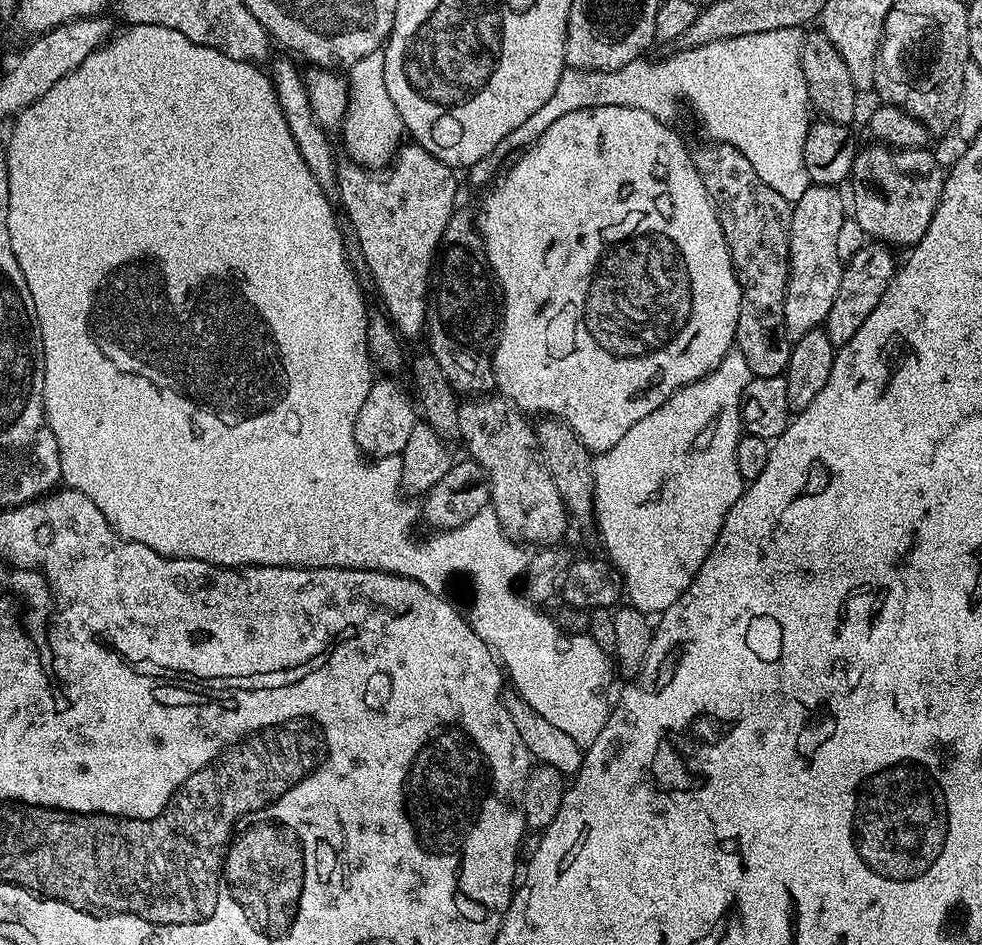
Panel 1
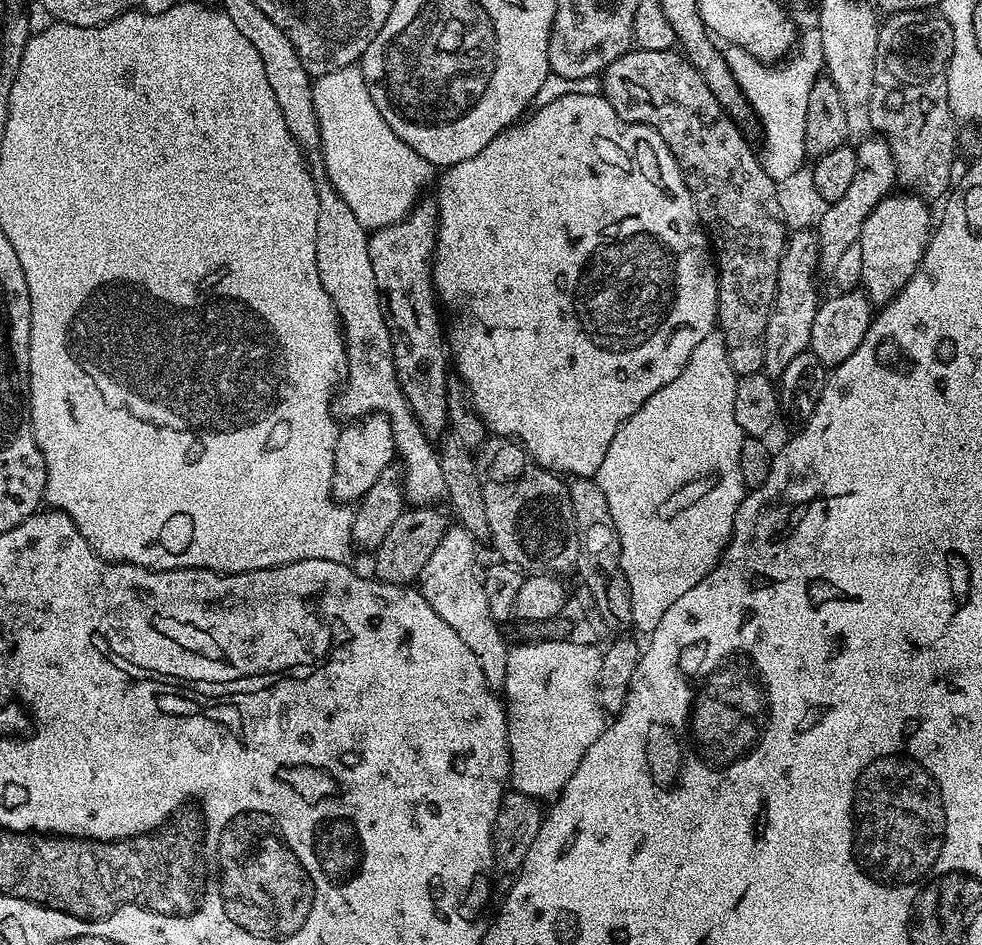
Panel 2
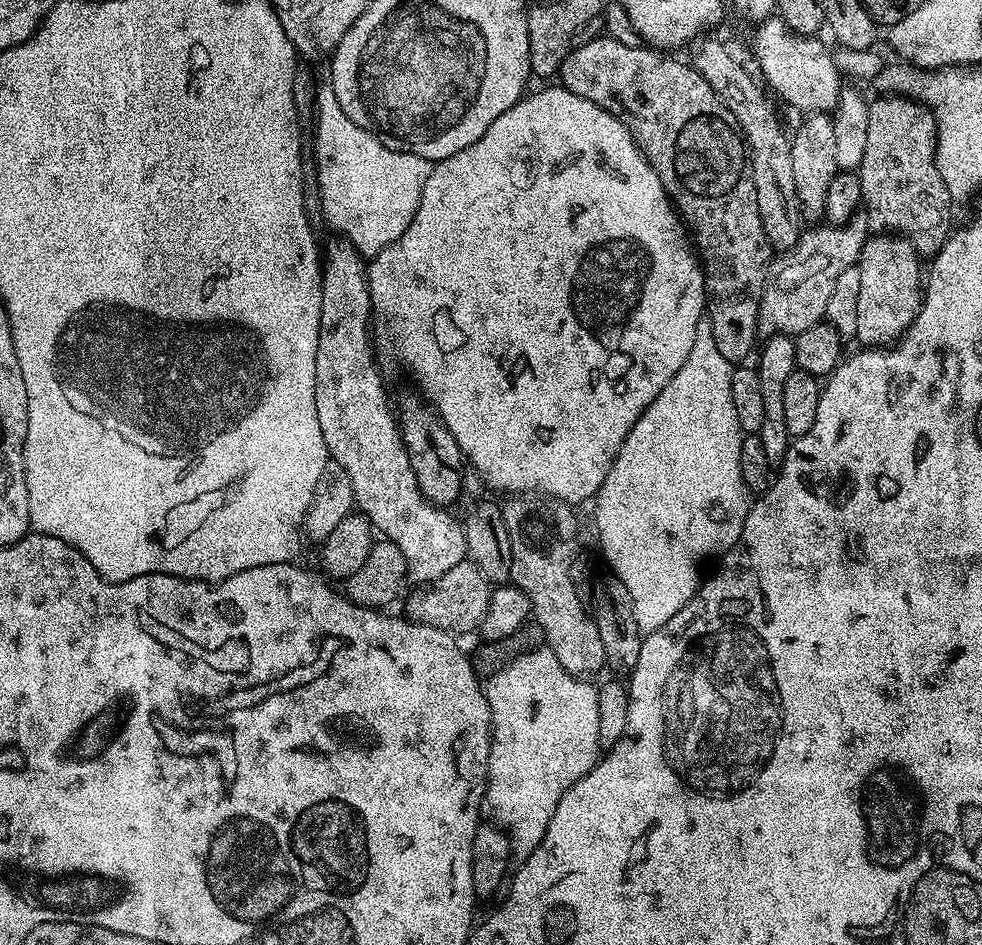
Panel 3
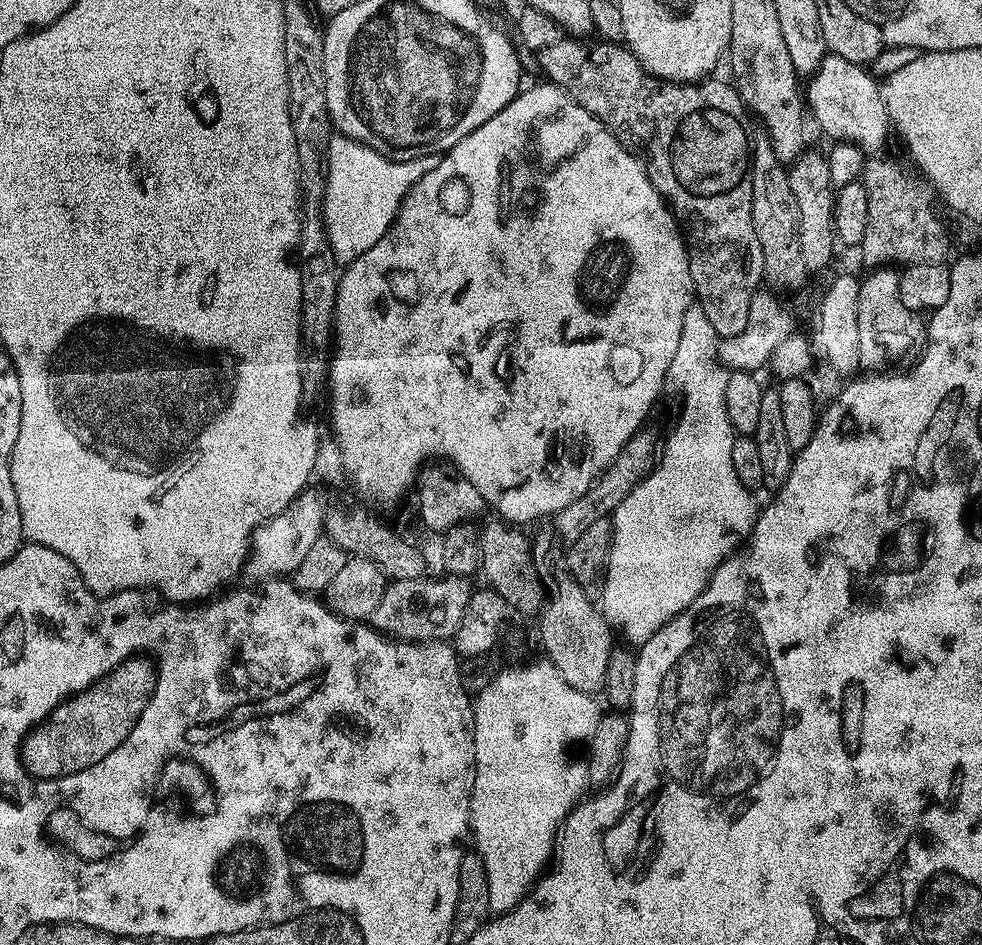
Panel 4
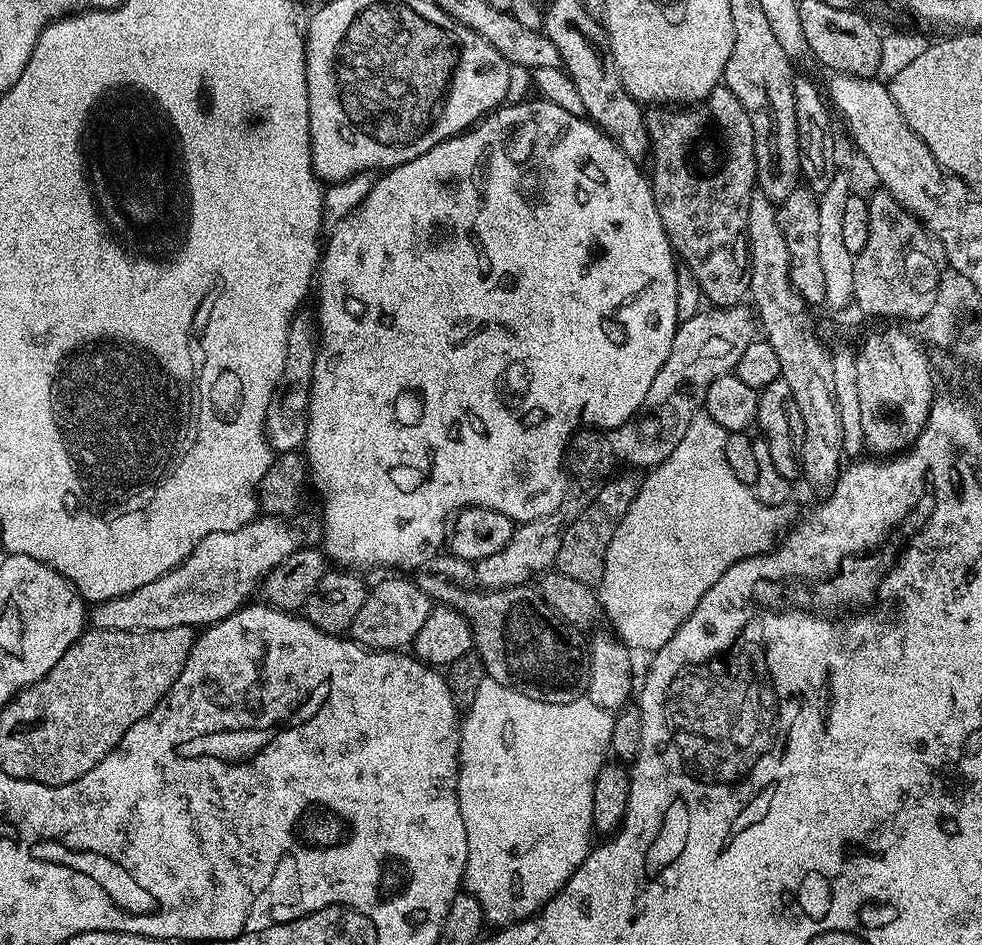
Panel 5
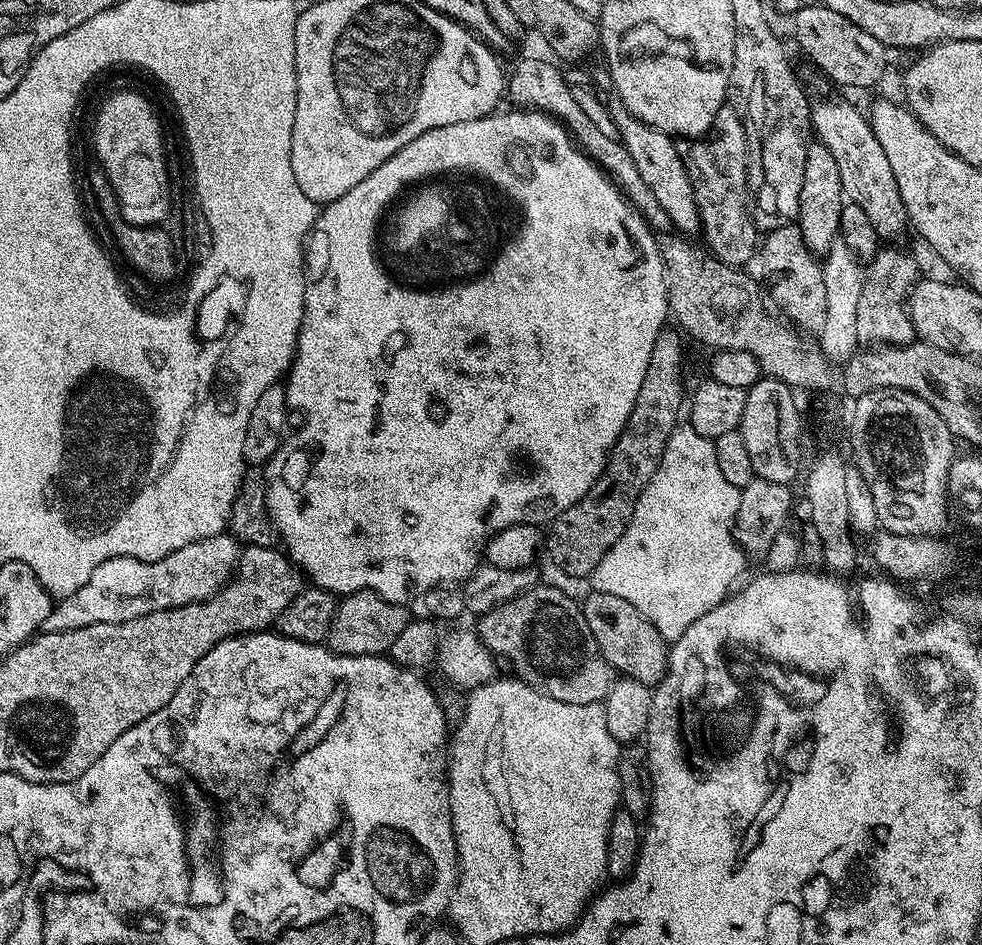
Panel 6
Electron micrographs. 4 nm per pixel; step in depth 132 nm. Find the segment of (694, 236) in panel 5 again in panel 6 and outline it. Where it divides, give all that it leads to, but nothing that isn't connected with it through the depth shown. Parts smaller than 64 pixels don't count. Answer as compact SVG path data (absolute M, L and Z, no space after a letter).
M725 106L718 110L710 133L712 149L708 152L708 168L692 164L690 168L694 198L700 211L700 232L711 255L726 264L744 266L758 252L758 229L750 215L748 190L748 143L740 115Z

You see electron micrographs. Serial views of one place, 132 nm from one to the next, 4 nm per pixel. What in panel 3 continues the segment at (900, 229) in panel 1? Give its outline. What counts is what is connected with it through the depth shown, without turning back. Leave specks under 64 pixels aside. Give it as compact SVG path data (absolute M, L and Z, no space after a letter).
M872 234L862 246L858 267L862 278L858 293L858 330L855 334L861 345L870 348L891 346L904 335L905 330L916 321L922 303L922 257L907 236L895 234Z

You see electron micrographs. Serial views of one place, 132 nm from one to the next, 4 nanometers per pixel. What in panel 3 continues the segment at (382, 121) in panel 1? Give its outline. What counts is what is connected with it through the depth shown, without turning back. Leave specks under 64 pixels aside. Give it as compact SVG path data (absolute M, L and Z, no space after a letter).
M328 84L321 85L316 91L315 124L314 163L323 219L326 218L327 222L339 231L339 235L351 241L361 256L374 257L386 246L393 244L409 228L414 214L417 213L418 203L421 202L422 189L433 172L433 161L406 151L394 151L393 148L385 146L372 132L352 122L338 103L337 94Z

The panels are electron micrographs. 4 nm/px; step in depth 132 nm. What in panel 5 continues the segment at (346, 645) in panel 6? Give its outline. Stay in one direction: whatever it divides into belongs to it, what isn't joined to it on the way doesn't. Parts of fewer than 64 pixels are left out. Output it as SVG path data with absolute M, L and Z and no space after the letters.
M411 579L380 580L369 587L366 602L362 602L362 610L358 610L358 618L352 623L351 639L373 650L407 649L416 639L418 630L422 630L433 607L433 600Z

